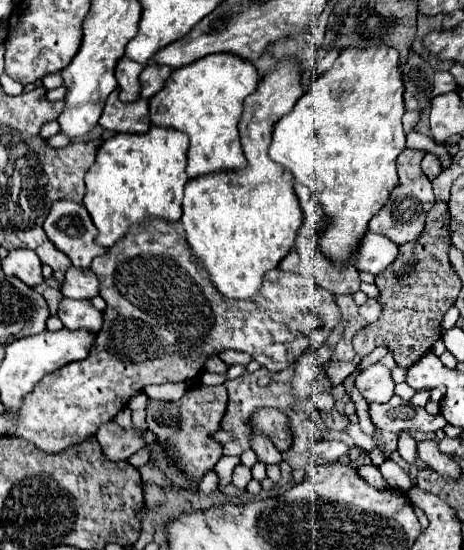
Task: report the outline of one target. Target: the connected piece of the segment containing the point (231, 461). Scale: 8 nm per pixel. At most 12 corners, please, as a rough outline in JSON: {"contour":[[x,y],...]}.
{"contour":[[222,456],[215,465],[219,476],[218,489],[228,485],[238,456]]}

